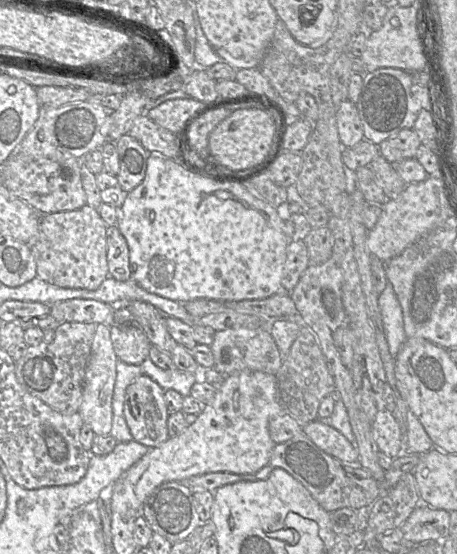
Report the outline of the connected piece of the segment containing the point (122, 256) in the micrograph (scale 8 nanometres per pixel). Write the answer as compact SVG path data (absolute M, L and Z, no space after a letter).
M117 224L106 230L109 276L118 281L131 280L129 248Z

